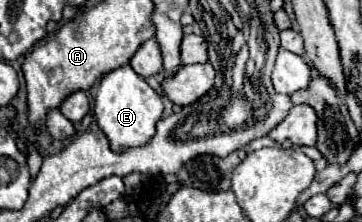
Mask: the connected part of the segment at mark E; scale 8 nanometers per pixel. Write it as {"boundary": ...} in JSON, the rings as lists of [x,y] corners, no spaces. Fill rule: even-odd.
{"boundary":[[[130,64],[104,74],[98,84],[98,92],[94,98],[94,114],[100,130],[108,136],[112,150],[146,144],[154,136],[156,122],[162,118],[162,112],[162,96],[154,88],[150,88],[150,84],[142,76],[138,76]]]}

